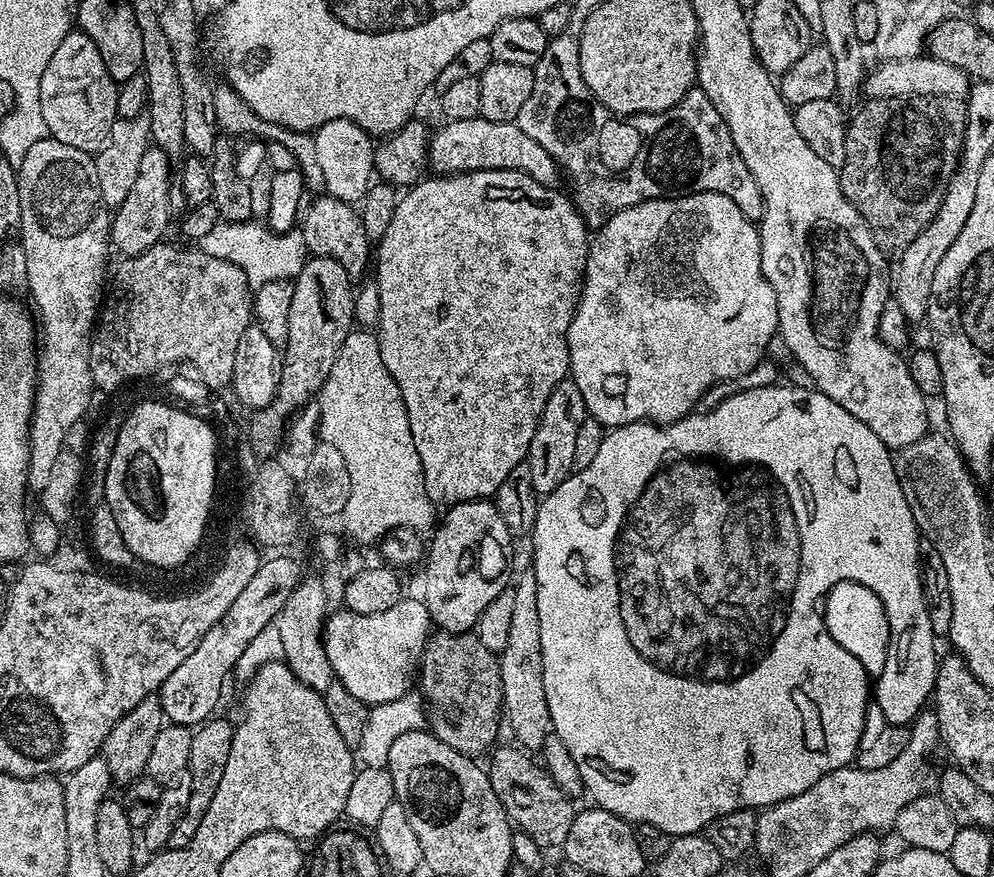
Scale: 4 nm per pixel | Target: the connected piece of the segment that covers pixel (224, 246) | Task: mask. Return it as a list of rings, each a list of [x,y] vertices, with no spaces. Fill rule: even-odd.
[[[260,222],[216,224],[214,230],[206,234],[206,238],[199,240],[198,248],[214,258],[229,260],[238,266],[238,270],[246,274],[249,284],[253,286],[269,284],[272,280],[292,280],[310,256],[304,235],[299,230],[278,233]]]

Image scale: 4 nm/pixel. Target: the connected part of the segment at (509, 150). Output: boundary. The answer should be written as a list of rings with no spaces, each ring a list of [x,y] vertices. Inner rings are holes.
[[[449,120],[431,133],[428,142],[428,164],[436,174],[477,172],[478,170],[518,170],[525,172],[534,182],[547,188],[556,188],[562,180],[560,168],[534,142],[534,138],[523,132],[514,122],[490,122],[489,120]]]

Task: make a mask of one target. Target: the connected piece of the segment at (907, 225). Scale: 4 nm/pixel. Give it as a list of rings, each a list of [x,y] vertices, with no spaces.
[[[903,96],[865,99],[851,113],[846,130],[846,162],[838,169],[842,194],[862,214],[874,242],[885,254],[898,254],[938,214],[944,187],[960,163],[960,147],[966,130],[967,103],[949,96]]]

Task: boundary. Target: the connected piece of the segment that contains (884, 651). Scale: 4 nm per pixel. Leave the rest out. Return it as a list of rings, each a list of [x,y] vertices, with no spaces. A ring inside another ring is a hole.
[[[843,580],[825,596],[822,615],[831,637],[854,658],[858,658],[870,676],[879,676],[888,661],[889,648],[889,619],[886,618],[879,593],[873,587],[870,589],[858,583],[858,580]]]

